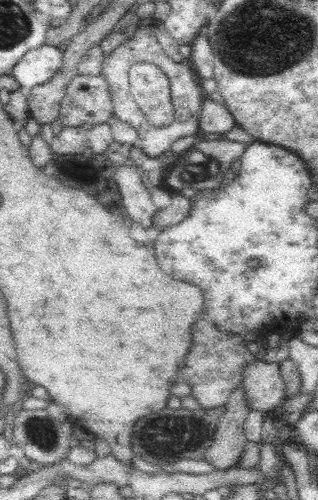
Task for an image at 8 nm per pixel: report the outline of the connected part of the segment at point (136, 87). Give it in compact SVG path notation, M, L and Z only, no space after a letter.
M150 62L130 68L128 75L132 97L148 122L159 128L170 125L175 111L168 76Z

